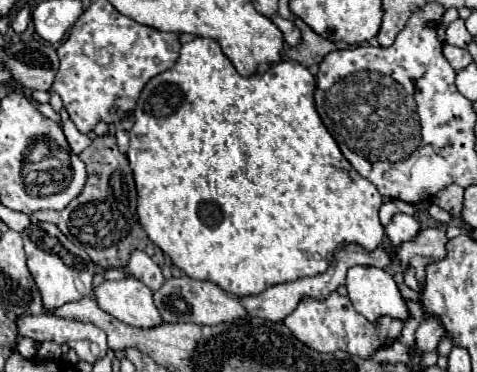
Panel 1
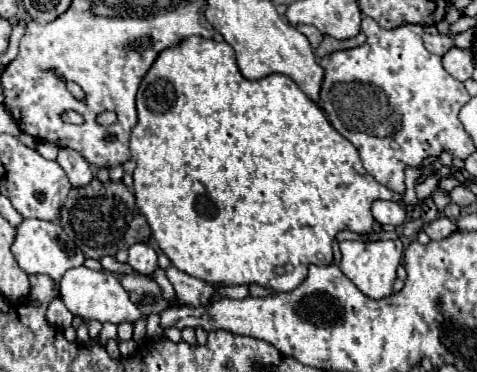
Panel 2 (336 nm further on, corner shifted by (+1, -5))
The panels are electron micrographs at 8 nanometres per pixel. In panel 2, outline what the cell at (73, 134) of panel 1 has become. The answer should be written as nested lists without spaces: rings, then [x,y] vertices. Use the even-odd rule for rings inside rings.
[[[62,148],[58,152],[58,160],[60,168],[66,172],[70,184],[74,188],[80,188],[80,186],[88,186],[94,178],[94,172],[90,168],[90,164],[78,154],[78,152],[72,152],[72,148]]]

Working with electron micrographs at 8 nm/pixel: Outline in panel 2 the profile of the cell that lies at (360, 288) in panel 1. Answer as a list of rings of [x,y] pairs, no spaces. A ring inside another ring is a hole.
[[[344,240],[340,242],[340,252],[342,252],[342,262],[340,270],[370,298],[384,298],[392,294],[392,284],[396,280],[396,268],[402,262],[402,250],[396,246],[394,240],[386,242],[354,242],[354,240]]]

